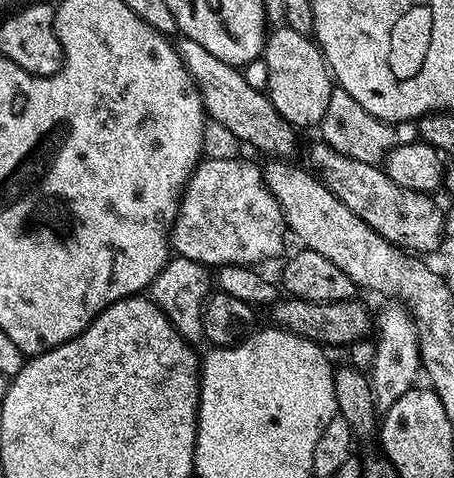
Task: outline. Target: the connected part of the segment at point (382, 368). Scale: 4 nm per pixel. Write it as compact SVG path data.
M397 300L385 303L379 314L376 314L376 356L368 371L370 387L374 393L374 404L379 411L389 412L392 404L404 396L404 392L415 389L414 382L420 378L422 370L422 349L418 343L418 329L410 311Z

